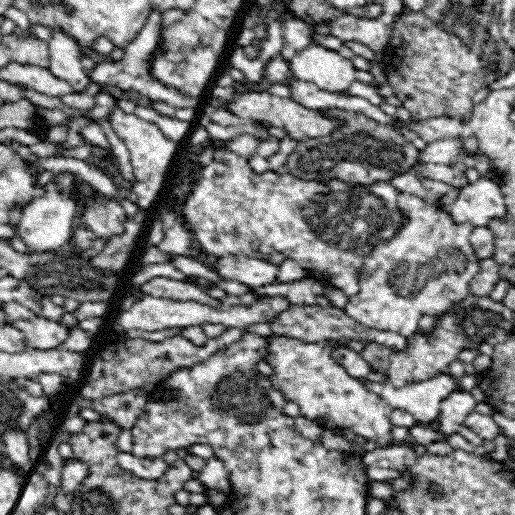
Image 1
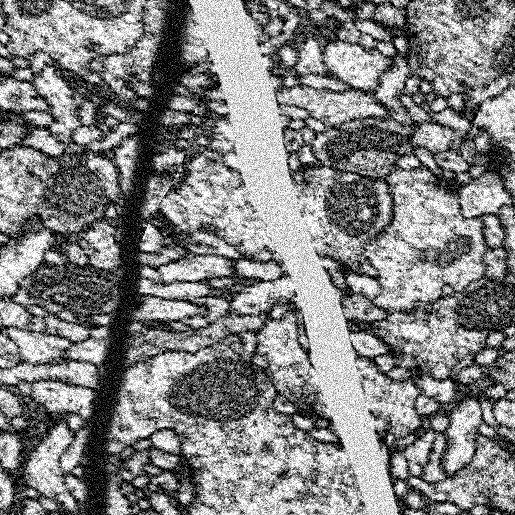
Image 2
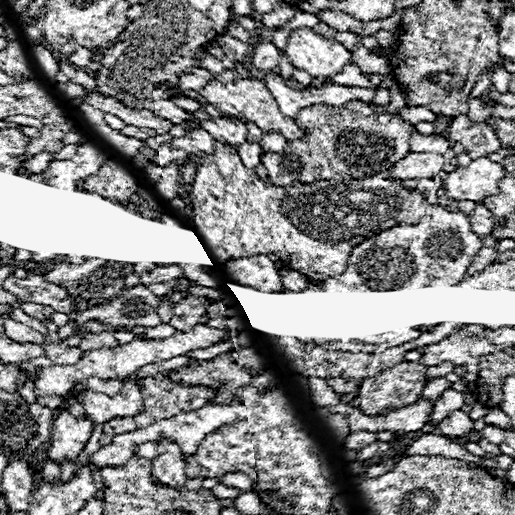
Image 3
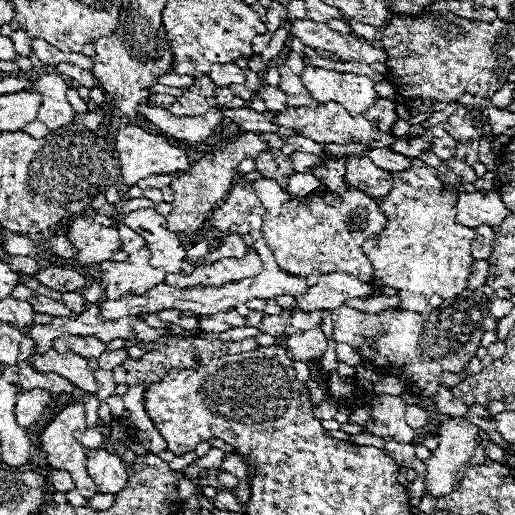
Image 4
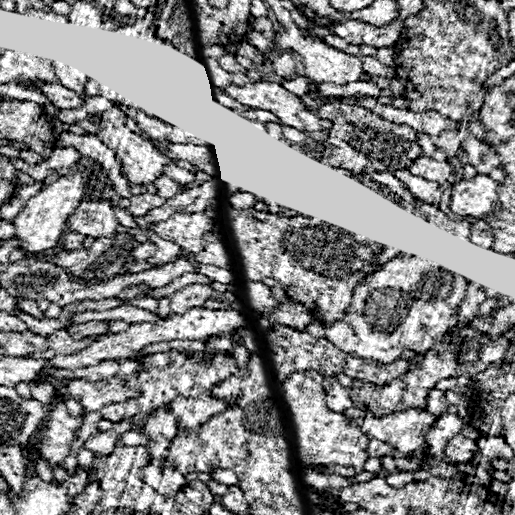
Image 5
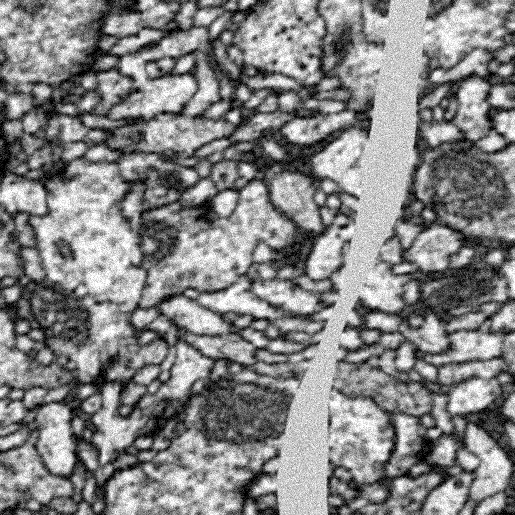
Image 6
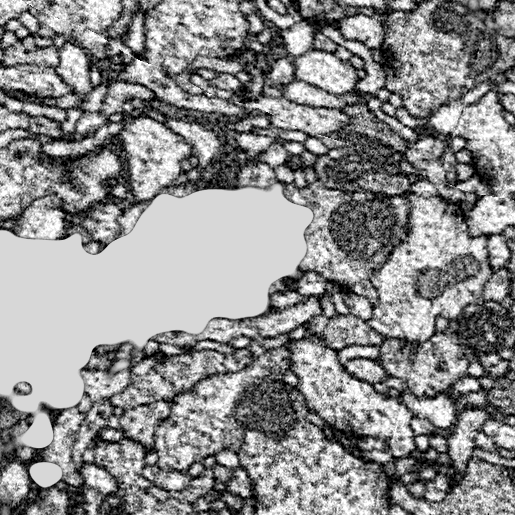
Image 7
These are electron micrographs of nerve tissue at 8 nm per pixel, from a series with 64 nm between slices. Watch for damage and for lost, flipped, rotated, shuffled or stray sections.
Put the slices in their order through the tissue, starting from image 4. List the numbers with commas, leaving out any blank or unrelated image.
4, 6, 2, 7, 1, 5, 3

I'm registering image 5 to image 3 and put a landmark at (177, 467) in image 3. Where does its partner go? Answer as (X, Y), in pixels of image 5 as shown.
(174, 459)

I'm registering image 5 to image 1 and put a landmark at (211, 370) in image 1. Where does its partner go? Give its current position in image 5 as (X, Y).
(245, 384)

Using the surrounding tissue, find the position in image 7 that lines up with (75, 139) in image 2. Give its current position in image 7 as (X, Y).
(86, 123)

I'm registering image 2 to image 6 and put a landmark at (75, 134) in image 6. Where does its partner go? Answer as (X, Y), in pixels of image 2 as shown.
(424, 138)

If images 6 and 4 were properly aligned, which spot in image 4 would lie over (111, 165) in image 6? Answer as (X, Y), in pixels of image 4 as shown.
(399, 177)

